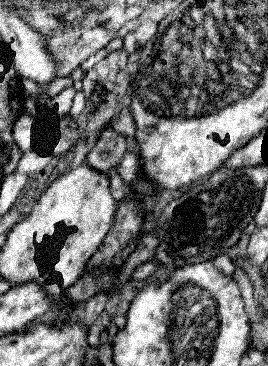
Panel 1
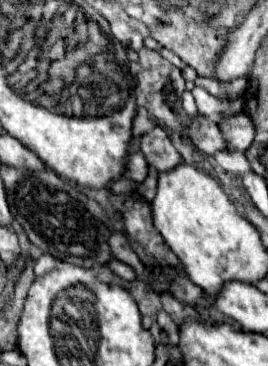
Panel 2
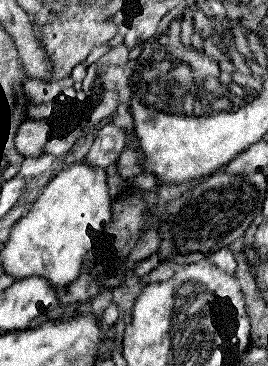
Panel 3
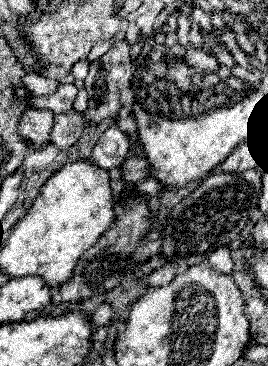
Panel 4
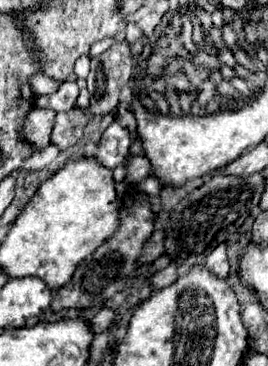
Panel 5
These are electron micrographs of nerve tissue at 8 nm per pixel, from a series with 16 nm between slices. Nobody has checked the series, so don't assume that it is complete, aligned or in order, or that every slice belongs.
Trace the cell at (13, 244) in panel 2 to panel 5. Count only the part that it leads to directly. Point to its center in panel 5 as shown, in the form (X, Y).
(264, 231)

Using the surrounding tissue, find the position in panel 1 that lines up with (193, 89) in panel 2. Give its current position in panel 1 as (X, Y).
(74, 89)

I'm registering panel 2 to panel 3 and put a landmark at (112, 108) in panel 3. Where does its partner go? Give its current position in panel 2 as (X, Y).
(153, 110)

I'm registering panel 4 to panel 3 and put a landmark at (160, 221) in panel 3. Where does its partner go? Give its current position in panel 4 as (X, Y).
(161, 225)

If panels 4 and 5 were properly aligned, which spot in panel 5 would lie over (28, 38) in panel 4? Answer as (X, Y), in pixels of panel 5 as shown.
(38, 33)

